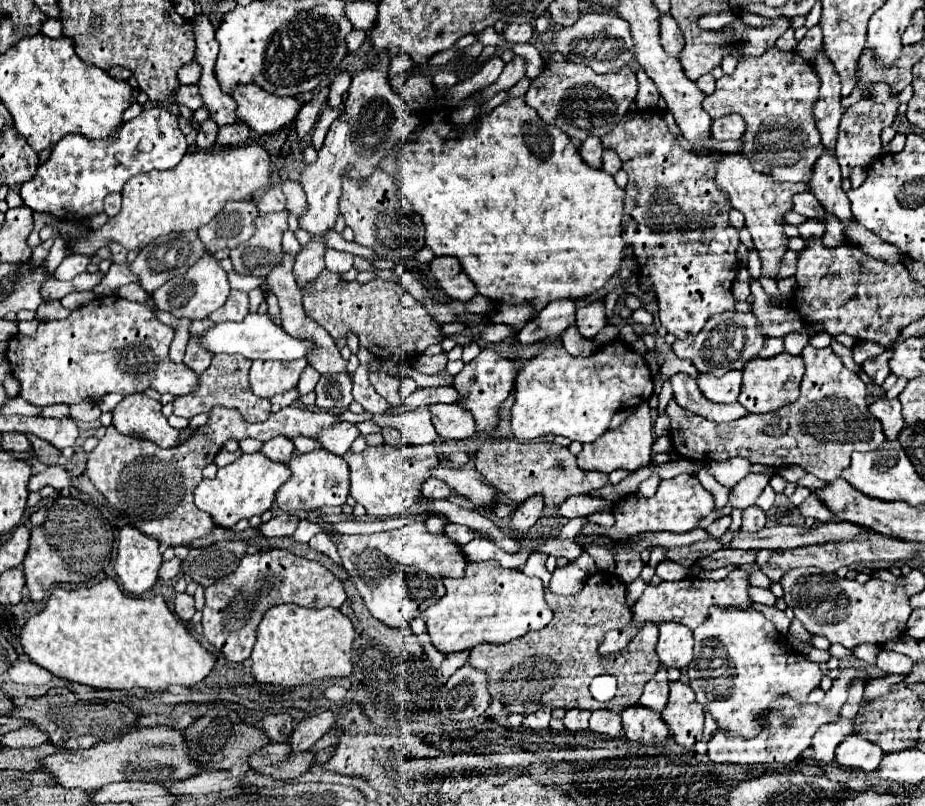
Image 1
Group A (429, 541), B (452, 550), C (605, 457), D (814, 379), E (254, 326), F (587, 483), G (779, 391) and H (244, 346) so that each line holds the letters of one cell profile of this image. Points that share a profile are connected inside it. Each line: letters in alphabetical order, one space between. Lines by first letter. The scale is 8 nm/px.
A B
C
D
E H
F
G

